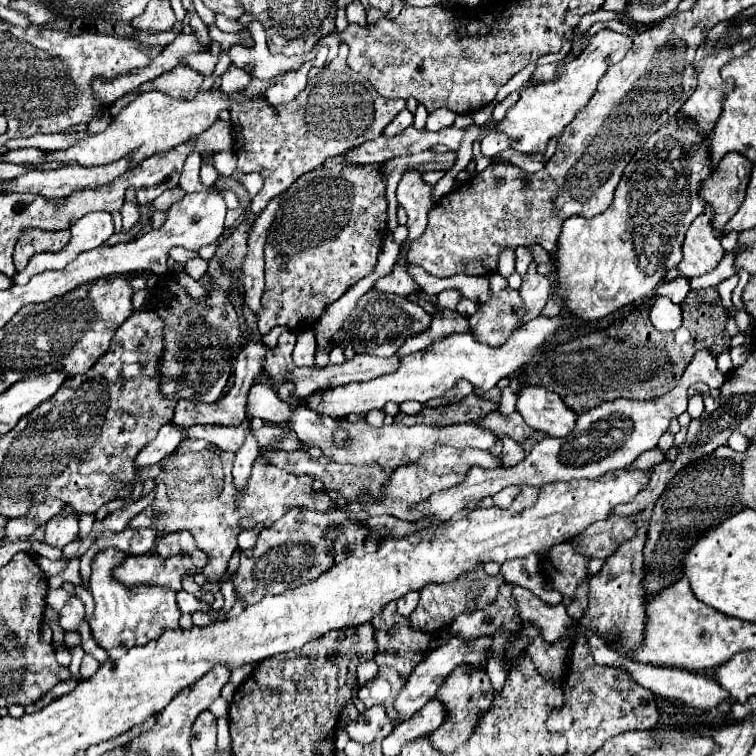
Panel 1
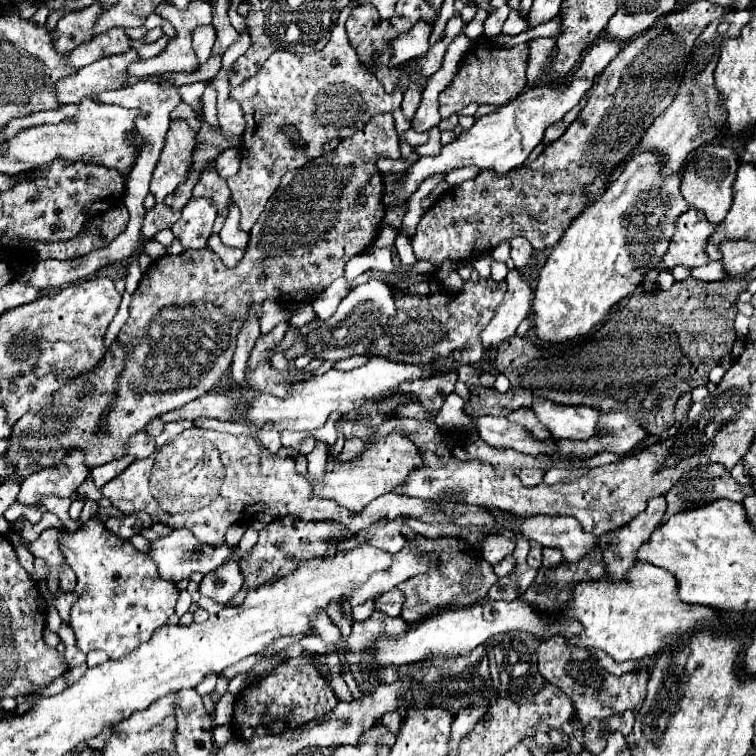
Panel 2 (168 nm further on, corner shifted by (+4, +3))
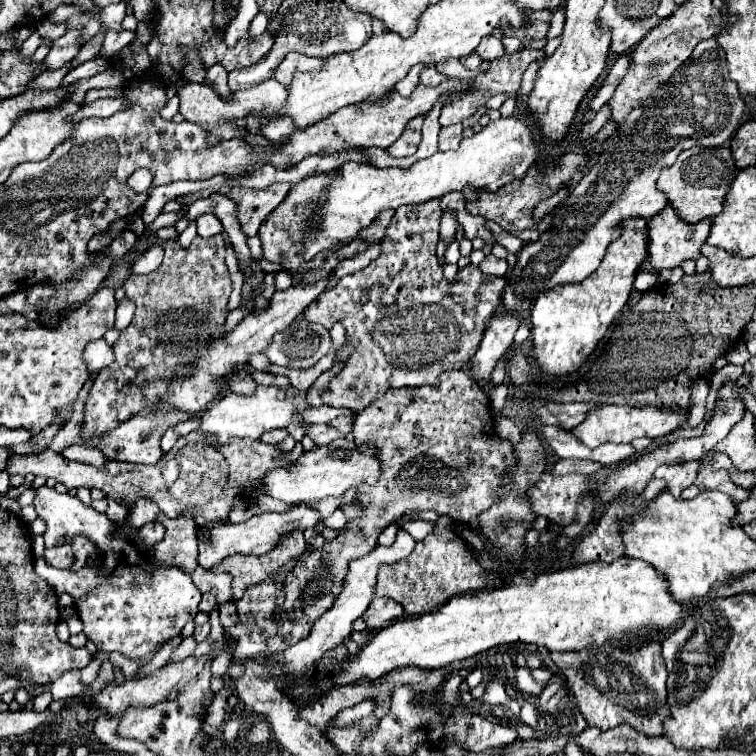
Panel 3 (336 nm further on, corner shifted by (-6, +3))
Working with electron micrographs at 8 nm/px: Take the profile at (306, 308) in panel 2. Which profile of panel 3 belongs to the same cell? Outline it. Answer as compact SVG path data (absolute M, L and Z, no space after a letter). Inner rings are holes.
M439 200L423 202L423 206L401 206L395 210L387 234L381 240L383 254L361 272L343 276L333 290L323 292L303 312L307 322L319 322L325 328L331 328L337 320L341 320L347 330L347 338L359 342L359 348L345 362L341 374L337 374L325 388L321 396L323 404L337 408L347 406L359 412L369 406L371 400L385 394L387 388L433 384L439 382L443 372L469 366L471 358L479 350L485 320L491 318L497 312L499 302L503 302L503 286L507 286L507 280L503 276L487 276L477 266L469 264L459 272L457 282L447 282L435 256L435 234L439 232L441 216L443 210Z

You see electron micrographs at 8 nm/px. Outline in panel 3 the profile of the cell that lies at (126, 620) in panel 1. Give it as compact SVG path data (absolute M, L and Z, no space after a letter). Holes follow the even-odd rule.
M47 486L37 488L33 506L39 518L46 522L45 547L55 546L60 538L85 536L91 538L99 550L99 562L95 562L95 566L83 566L79 572L57 570L47 566L47 562L35 560L35 572L55 592L69 592L73 596L77 614L85 626L83 632L99 652L117 650L131 660L141 660L161 642L179 634L199 612L201 592L195 588L191 576L179 568L161 568L149 556L139 554L135 544L125 540L125 534L105 514L83 506L75 496L59 494Z

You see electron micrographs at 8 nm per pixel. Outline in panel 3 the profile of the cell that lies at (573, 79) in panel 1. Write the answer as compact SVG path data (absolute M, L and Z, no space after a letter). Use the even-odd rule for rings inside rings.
M501 116L499 120L491 120L481 132L473 134L471 138L463 138L459 150L437 152L425 160L415 162L407 170L345 162L339 166L343 172L341 178L333 180L329 186L329 198L321 212L323 230L317 234L317 238L307 236L305 240L305 260L311 260L321 250L351 242L361 228L369 226L379 216L381 210L395 210L403 204L419 204L431 198L441 198L447 192L463 190L467 184L473 184L479 190L499 190L501 186L525 176L541 152L533 130L535 126L531 126L527 118Z

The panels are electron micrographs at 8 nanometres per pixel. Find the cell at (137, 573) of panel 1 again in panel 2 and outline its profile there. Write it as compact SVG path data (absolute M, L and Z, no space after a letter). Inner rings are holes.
M187 528L173 530L169 536L153 542L153 550L149 552L149 556L159 564L161 576L171 580L171 582L179 582L183 578L189 578L193 572L209 574L217 566L229 562L233 558L233 554L235 554L235 548L231 548L227 542L223 542L219 546L211 546L211 544L205 544L205 542L199 542Z

